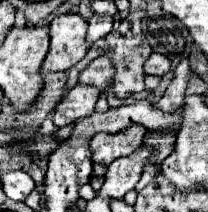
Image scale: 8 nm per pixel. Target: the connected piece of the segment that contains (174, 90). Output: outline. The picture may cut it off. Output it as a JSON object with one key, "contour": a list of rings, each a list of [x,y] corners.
{"contour":[[[181,62],[177,68],[175,68],[175,78],[171,82],[171,86],[167,88],[165,96],[153,104],[155,108],[163,110],[163,112],[177,112],[181,106],[183,106],[183,98],[185,98],[185,88],[187,88],[187,80],[189,80],[189,62]]]}

